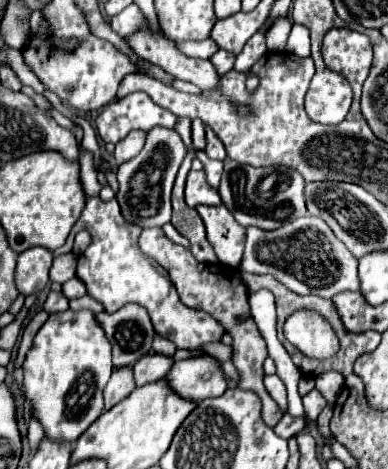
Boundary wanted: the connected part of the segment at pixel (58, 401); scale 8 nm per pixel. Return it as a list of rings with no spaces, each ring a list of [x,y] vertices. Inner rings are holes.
[[[88,308],[84,310],[64,310],[50,314],[44,326],[34,338],[34,346],[24,362],[24,388],[28,402],[36,408],[36,416],[44,426],[44,436],[54,442],[76,442],[78,436],[104,412],[102,390],[112,374],[112,348],[110,340],[102,332],[96,314]]]

